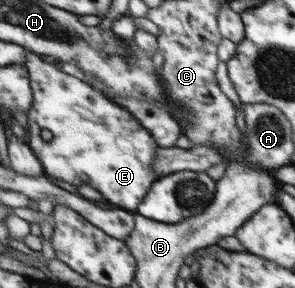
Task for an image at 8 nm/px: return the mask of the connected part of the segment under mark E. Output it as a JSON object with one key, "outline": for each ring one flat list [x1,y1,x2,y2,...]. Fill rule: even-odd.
{"outline":[[27,51,25,67,30,74,30,86,34,89,34,105,26,112,28,121,27,143,41,161,47,177,63,180,70,185,91,185,99,191,112,207,135,210,156,181,155,160,159,150,158,143,127,108,110,100,105,93,95,89,84,81,57,70,53,64,47,64,43,58]]}

